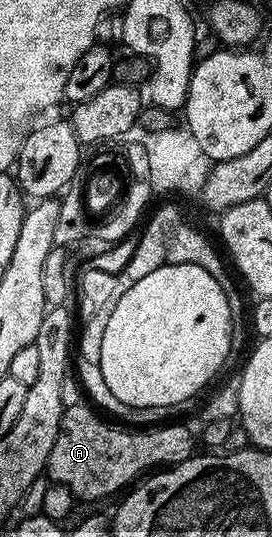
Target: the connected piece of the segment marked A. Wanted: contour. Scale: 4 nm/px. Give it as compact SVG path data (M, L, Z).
M73 404L63 411L60 434L56 438L56 446L52 446L46 472L55 485L66 487L79 501L102 500L113 492L121 493L143 474L159 466L179 464L195 455L195 433L193 436L182 424L170 422L165 426L150 426L145 430L129 432L126 428L117 428L116 425L109 424L114 422L103 418L93 407L90 409L82 404Z

